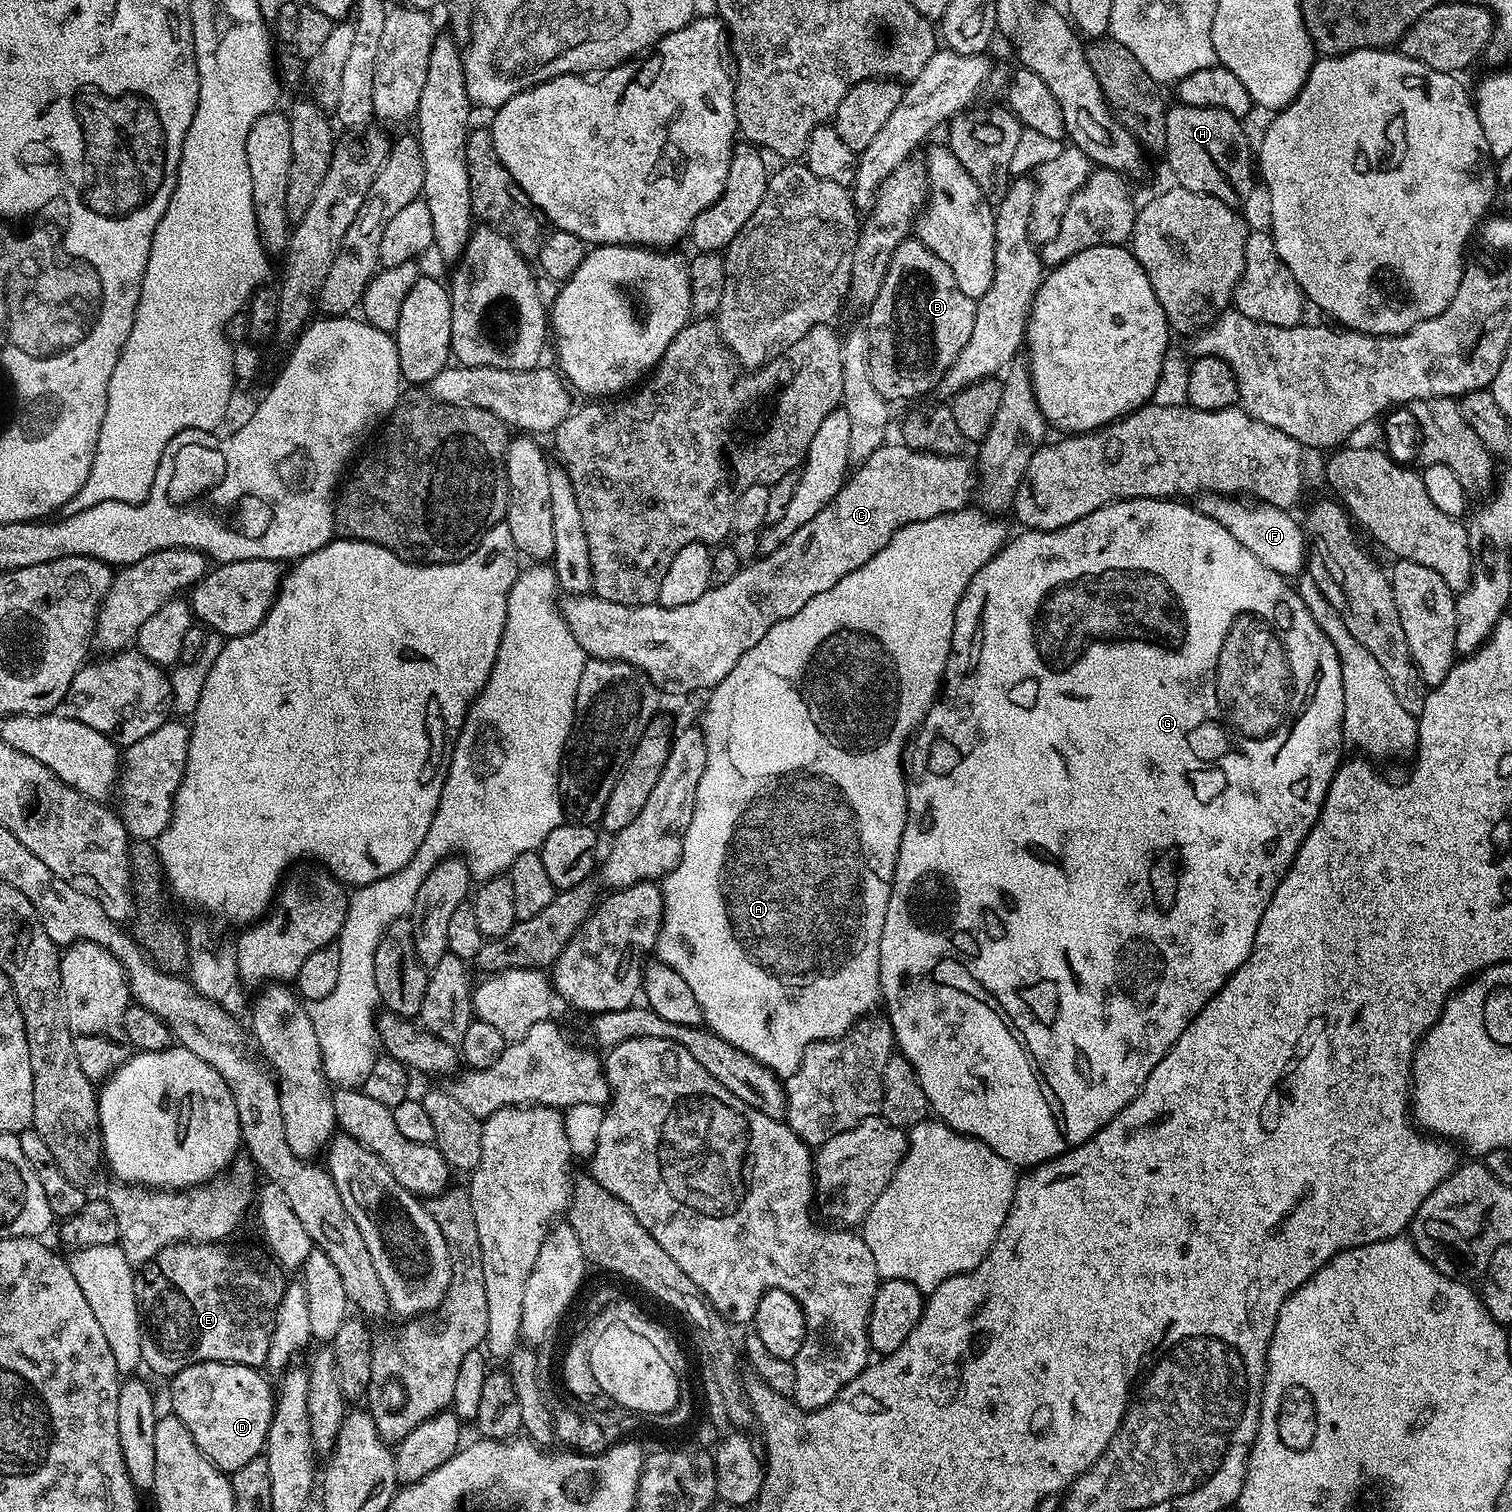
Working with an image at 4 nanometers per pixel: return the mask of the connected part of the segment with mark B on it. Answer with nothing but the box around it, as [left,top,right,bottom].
[866,238,976,402]

